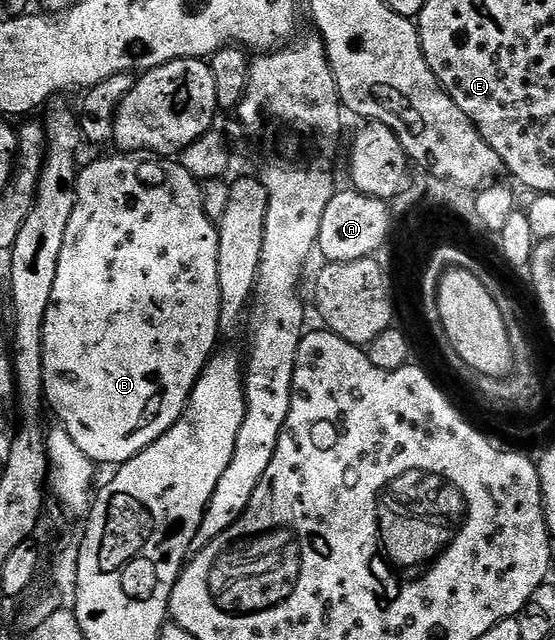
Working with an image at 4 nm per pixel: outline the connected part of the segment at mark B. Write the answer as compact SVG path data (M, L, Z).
M113 153L110 159L97 159L80 168L77 172L77 200L75 209L71 209L71 219L67 221L67 231L63 233L63 249L59 249L59 269L55 269L55 289L51 289L51 301L47 305L47 317L43 321L43 381L45 382L45 402L48 410L54 416L63 421L67 433L71 435L75 444L97 465L102 463L113 463L120 465L135 457L143 449L147 449L155 442L160 435L167 433L171 425L185 412L185 406L189 404L189 395L201 370L207 365L207 361L218 350L217 335L222 334L221 330L221 294L219 293L219 227L216 222L209 220L209 215L204 211L205 199L201 196L202 184L198 179L184 168L180 161L174 161L169 157L138 157L133 153Z

